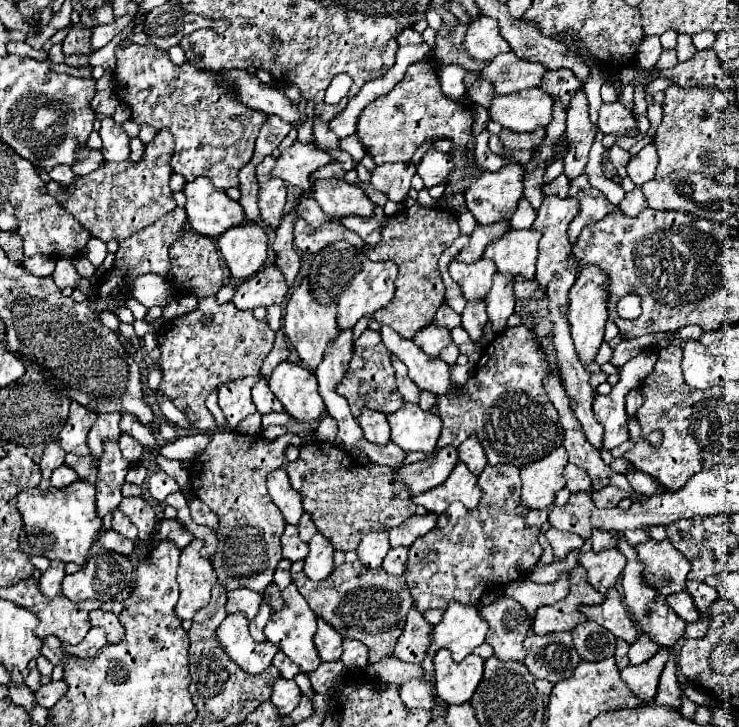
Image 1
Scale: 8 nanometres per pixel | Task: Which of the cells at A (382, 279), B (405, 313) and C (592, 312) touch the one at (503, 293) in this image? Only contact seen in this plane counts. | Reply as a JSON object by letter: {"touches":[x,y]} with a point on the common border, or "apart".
{"A":"apart","B":"apart","C":"apart"}

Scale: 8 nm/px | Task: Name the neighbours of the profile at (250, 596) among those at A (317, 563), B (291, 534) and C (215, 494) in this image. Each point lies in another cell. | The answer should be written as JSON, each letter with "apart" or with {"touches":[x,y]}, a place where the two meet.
{"A":"apart","B":"apart","C":{"touches":[246,588]}}

